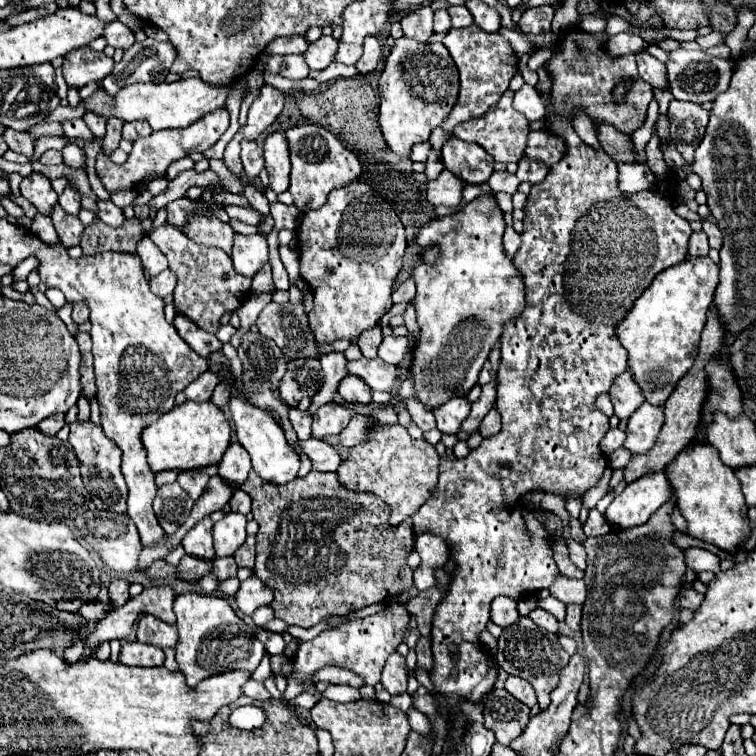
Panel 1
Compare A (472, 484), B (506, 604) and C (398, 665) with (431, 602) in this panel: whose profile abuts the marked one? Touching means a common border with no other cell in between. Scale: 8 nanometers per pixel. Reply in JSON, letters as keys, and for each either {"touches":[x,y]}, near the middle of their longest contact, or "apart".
{"A":{"touches":[433,613]},"B":"apart","C":"apart"}

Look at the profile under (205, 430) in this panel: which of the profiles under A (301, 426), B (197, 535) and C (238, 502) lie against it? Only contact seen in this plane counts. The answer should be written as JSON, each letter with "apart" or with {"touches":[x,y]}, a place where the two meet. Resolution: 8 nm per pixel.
{"A":"apart","B":"apart","C":"apart"}

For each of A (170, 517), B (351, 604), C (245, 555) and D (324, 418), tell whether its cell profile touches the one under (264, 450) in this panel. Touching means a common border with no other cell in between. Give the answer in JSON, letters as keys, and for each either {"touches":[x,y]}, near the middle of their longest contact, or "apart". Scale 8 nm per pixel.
{"A":"apart","B":{"touches":[271,482]},"C":"apart","D":"apart"}

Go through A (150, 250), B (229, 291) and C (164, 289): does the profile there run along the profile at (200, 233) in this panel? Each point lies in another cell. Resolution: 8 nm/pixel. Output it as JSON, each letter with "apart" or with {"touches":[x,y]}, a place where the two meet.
{"A":"apart","B":{"touches":[205,244]},"C":"apart"}

